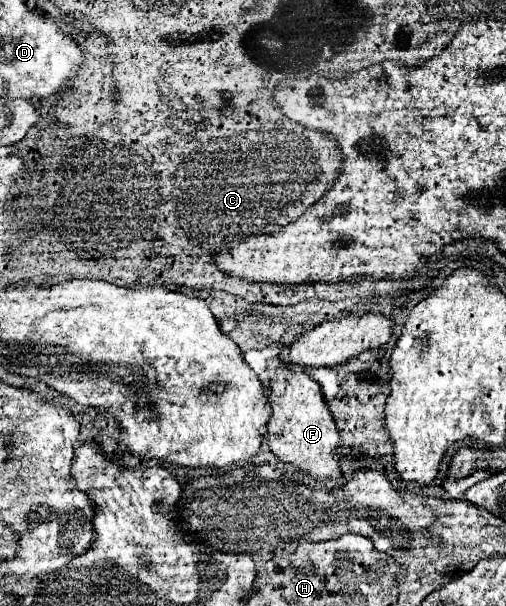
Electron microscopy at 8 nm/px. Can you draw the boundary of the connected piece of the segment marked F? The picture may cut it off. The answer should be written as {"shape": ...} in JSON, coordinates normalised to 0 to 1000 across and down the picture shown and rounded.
{"shape":[[[540,594],[536,620],[536,690],[528,700],[528,729],[543,756],[559,766],[603,779],[619,792],[666,792],[670,776],[670,713],[662,693],[638,660],[634,637],[611,620],[611,614],[575,614],[555,607],[555,594]]]}

